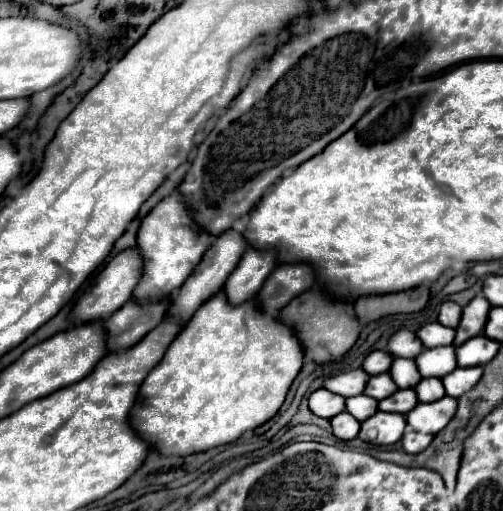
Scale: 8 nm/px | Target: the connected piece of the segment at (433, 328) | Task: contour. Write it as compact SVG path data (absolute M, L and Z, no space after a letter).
M431 322L417 330L417 336L421 338L425 348L439 348L439 346L449 346L455 340L455 330L447 328L439 322Z

